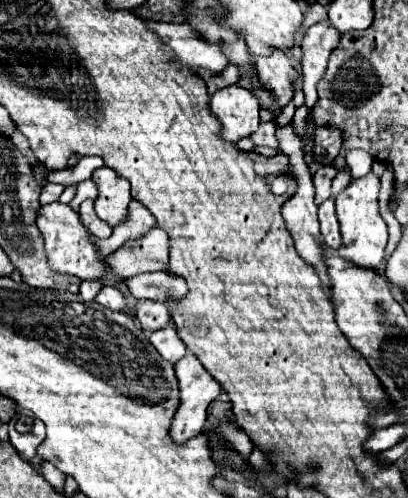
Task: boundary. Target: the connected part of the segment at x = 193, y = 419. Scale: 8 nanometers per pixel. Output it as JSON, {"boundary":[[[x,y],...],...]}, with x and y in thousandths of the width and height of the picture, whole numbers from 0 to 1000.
{"boundary":[[[456,709],[426,733],[426,741],[431,741],[431,757],[436,757],[436,769],[441,769],[441,817],[436,817],[436,829],[426,833],[417,878],[431,890],[451,890],[456,882],[466,882],[466,878],[485,873],[490,865],[500,865],[510,813],[544,789],[544,777],[534,773],[534,765],[500,741],[500,733],[471,709]]]}

